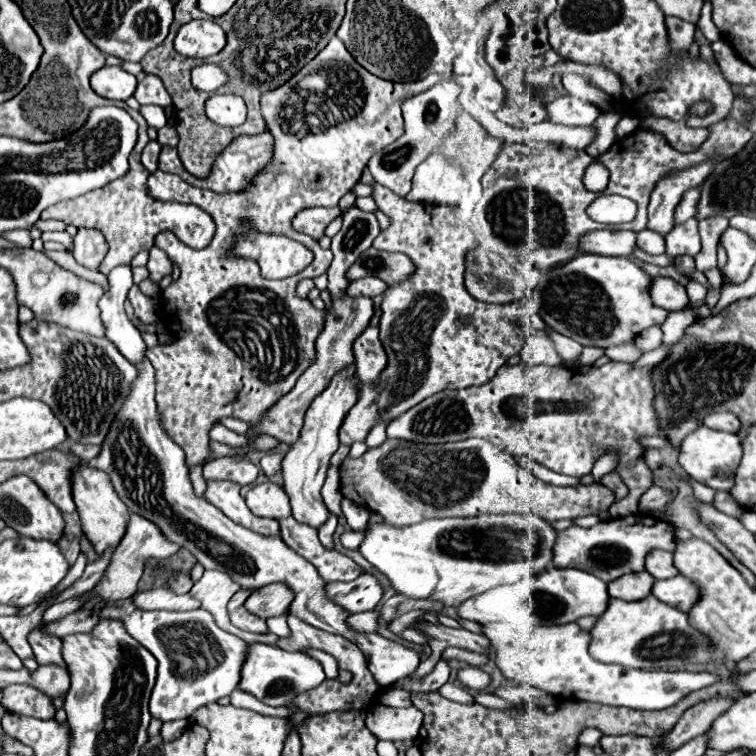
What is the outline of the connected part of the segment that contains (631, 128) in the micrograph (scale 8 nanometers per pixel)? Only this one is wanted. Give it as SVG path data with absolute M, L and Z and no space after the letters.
M625 115L616 126L616 136L618 139L623 139L623 137L634 133L638 126L639 120L637 117Z

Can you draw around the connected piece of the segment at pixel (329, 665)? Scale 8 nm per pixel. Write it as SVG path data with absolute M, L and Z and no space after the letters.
M309 650L306 651L311 657L315 658L318 660L322 667L323 670L326 674L326 678L328 679L334 679L338 676L338 665L335 659L331 656L328 655L327 653L324 653L323 651L320 650Z

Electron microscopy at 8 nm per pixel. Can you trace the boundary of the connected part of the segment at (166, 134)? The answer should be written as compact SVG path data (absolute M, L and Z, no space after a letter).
M166 125L162 129L158 129L158 143L164 147L164 145L170 145L170 147L176 147L178 145L178 133L172 125Z

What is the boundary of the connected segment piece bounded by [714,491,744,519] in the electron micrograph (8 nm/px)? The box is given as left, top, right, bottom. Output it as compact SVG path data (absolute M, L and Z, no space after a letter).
M716 491L716 503L714 505L716 505L718 511L722 511L722 513L726 513L730 517L738 517L740 519L742 513L744 513L744 507L740 507L738 501L734 501L728 491Z

